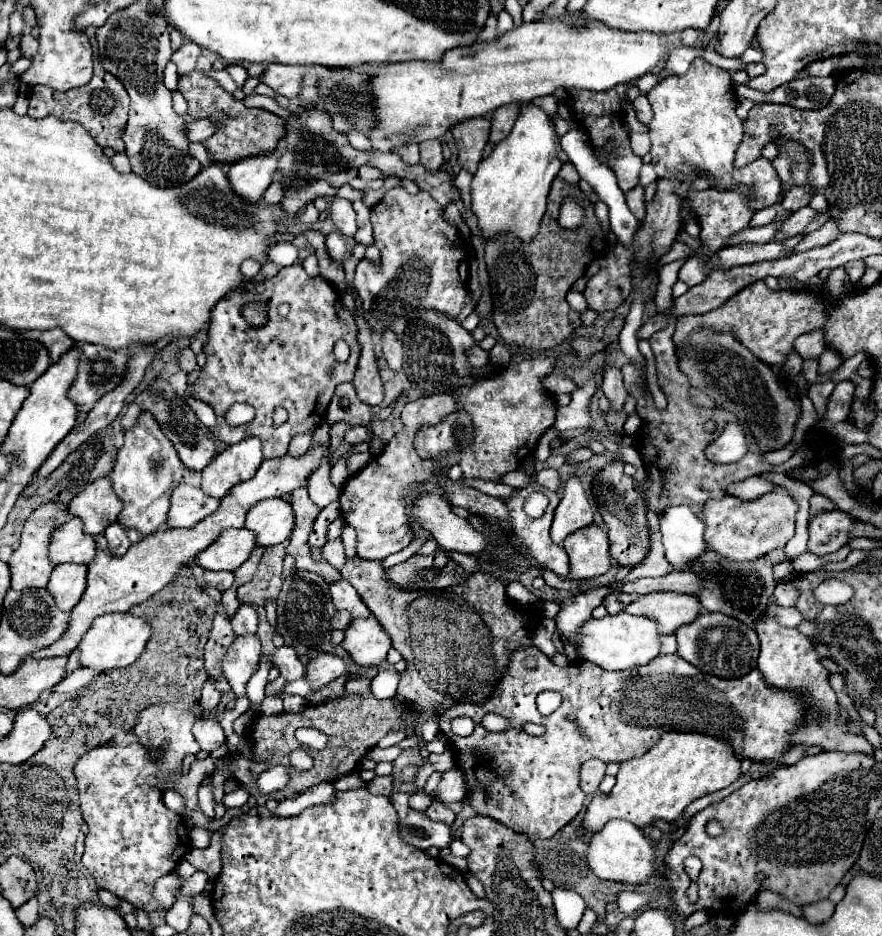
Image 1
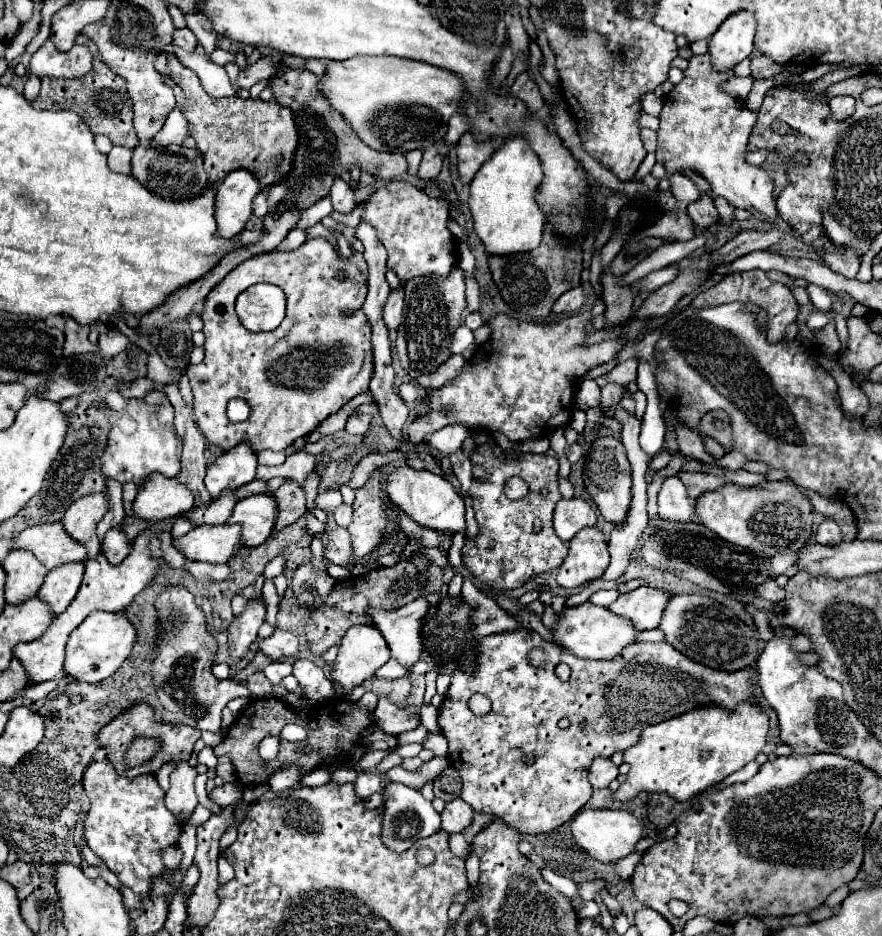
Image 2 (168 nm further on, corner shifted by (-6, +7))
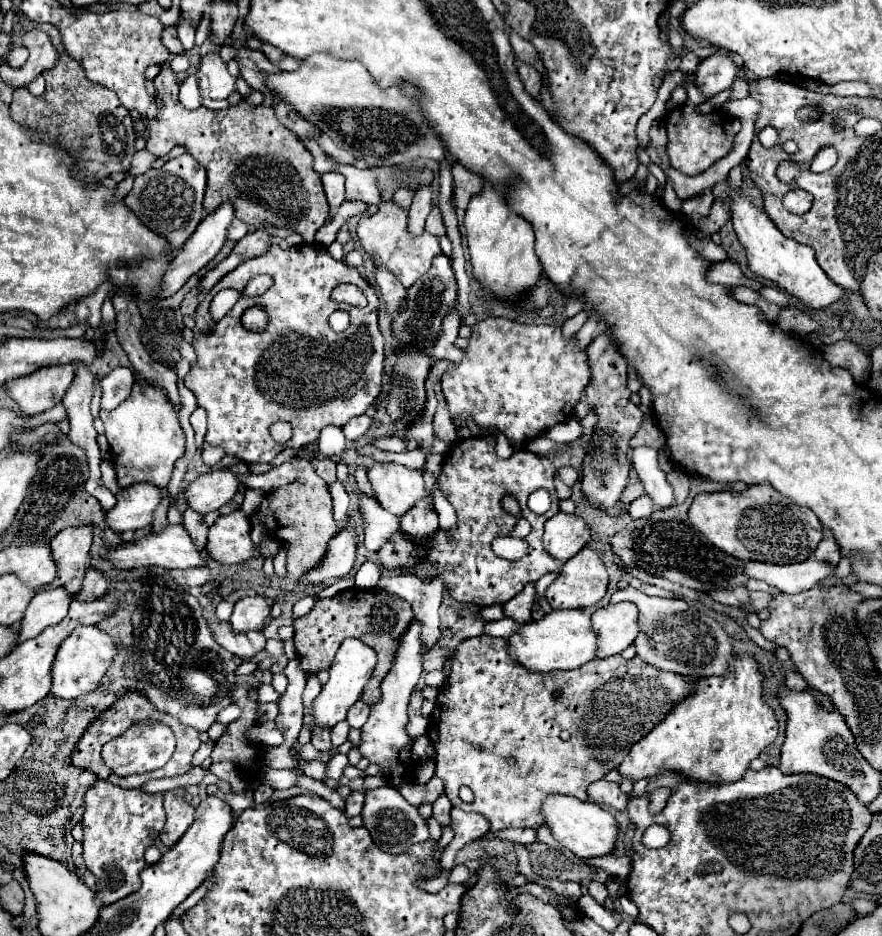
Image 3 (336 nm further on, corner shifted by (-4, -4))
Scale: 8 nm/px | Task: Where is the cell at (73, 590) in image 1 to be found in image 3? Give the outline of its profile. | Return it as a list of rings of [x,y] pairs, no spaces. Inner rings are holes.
[[[61,587],[35,593],[21,619],[17,631],[17,643],[37,637],[45,627],[57,625],[67,615],[69,603],[71,603],[71,595]]]

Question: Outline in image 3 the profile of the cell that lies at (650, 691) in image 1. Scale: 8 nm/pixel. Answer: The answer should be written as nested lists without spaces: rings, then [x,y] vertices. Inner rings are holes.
[[[479,635],[479,637],[471,637],[459,643],[459,647],[455,649],[455,655],[451,659],[451,673],[445,681],[445,685],[439,689],[439,695],[435,699],[435,709],[431,715],[431,723],[427,729],[427,735],[437,751],[437,769],[435,775],[445,783],[445,793],[449,795],[453,807],[459,807],[463,811],[473,811],[479,813],[483,817],[489,819],[491,823],[491,831],[499,831],[499,829],[507,829],[507,827],[531,827],[535,829],[537,825],[543,825],[543,817],[541,817],[541,801],[549,795],[549,793],[561,793],[561,795],[571,795],[577,797],[581,801],[587,801],[587,787],[599,779],[603,779],[609,771],[617,769],[619,763],[623,761],[623,757],[629,753],[631,745],[637,743],[641,737],[645,737],[671,709],[675,703],[679,703],[681,699],[685,699],[689,693],[693,691],[693,683],[689,683],[687,677],[681,677],[677,673],[665,673],[665,671],[657,671],[655,667],[643,663],[639,657],[633,657],[629,661],[625,661],[619,655],[607,657],[607,659],[595,659],[585,663],[585,667],[573,669],[573,671],[551,671],[551,673],[531,673],[525,667],[521,667],[519,663],[515,663],[509,653],[507,653],[507,643],[505,639],[493,639],[487,635]],[[561,731],[569,731],[571,739],[563,741],[559,737]],[[461,785],[469,785],[475,793],[475,801],[473,803],[463,803],[459,799],[459,787]]]

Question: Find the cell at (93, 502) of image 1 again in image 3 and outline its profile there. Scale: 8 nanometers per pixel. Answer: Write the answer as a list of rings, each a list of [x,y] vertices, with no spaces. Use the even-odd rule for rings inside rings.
[[[93,525],[67,527],[51,539],[49,549],[53,561],[57,563],[57,581],[53,581],[49,587],[69,589],[71,595],[79,593],[89,565],[91,541],[93,541]]]

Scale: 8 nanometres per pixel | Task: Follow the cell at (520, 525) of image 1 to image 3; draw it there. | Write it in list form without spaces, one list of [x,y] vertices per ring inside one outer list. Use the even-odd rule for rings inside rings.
[[[479,435],[469,439],[457,439],[445,453],[445,467],[441,469],[439,487],[457,511],[457,527],[453,531],[435,531],[433,539],[425,543],[413,543],[401,529],[377,551],[377,563],[385,569],[413,571],[419,561],[429,563],[429,579],[441,575],[449,595],[459,603],[473,603],[477,607],[503,605],[511,597],[523,591],[527,583],[535,583],[545,573],[555,571],[561,563],[547,555],[541,543],[543,525],[555,513],[559,513],[559,497],[553,485],[555,467],[547,455],[537,455],[527,449],[513,451],[509,459],[501,459],[495,453],[495,435]],[[547,489],[553,497],[553,505],[547,513],[537,515],[527,507],[527,497],[537,491]],[[513,495],[521,507],[521,517],[533,527],[529,533],[529,553],[523,559],[507,561],[493,553],[491,541],[497,535],[505,535],[515,527],[515,517],[501,507],[501,499]]]

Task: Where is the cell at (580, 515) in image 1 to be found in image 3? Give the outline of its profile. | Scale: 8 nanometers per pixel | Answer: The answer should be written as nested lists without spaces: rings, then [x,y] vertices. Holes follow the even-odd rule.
[[[559,511],[555,517],[551,517],[545,523],[543,547],[557,561],[565,563],[585,547],[585,543],[589,541],[589,535],[591,531],[581,517],[565,515]]]

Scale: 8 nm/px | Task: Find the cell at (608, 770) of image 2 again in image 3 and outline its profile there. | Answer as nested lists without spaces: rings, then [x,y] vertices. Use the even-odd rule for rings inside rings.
[[[595,781],[589,789],[587,789],[589,797],[597,803],[603,803],[603,805],[609,805],[613,807],[615,811],[621,811],[625,813],[627,811],[627,803],[629,803],[629,795],[623,793],[619,789],[617,783],[607,783],[607,781]]]

